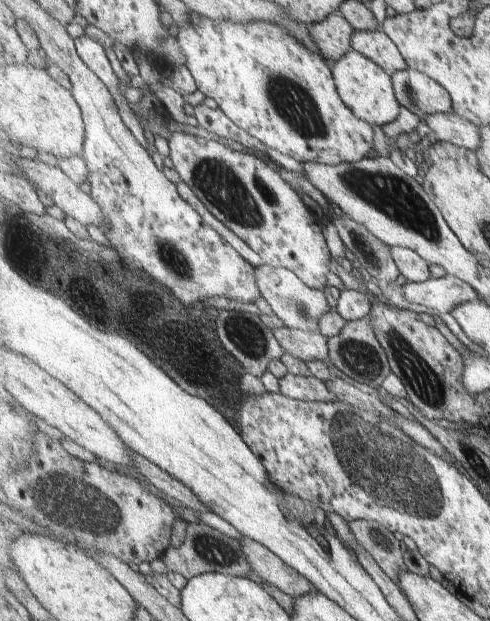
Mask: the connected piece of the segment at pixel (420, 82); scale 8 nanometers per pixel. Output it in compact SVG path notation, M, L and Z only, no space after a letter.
M409 67L391 76L398 101L420 120L435 113L455 113L449 91L428 74Z

